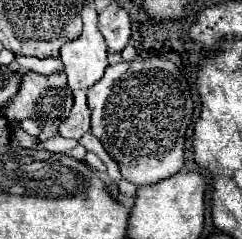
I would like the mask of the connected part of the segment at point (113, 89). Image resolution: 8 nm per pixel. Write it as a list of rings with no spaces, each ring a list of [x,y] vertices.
[[[139,59],[107,65],[105,75],[87,91],[91,133],[117,161],[121,177],[137,187],[155,185],[183,167],[185,133],[193,115],[193,99],[183,73],[169,59]]]

